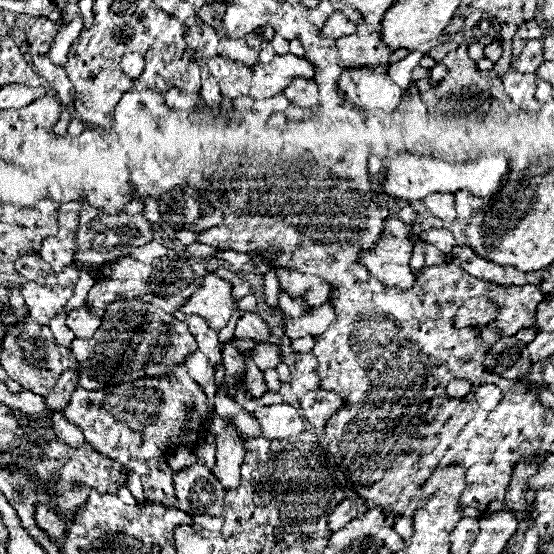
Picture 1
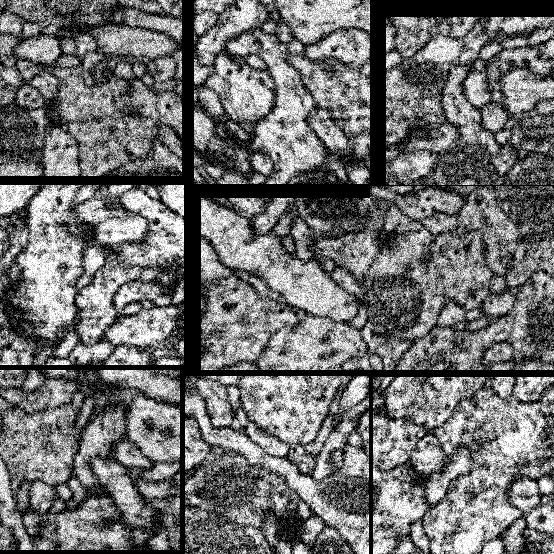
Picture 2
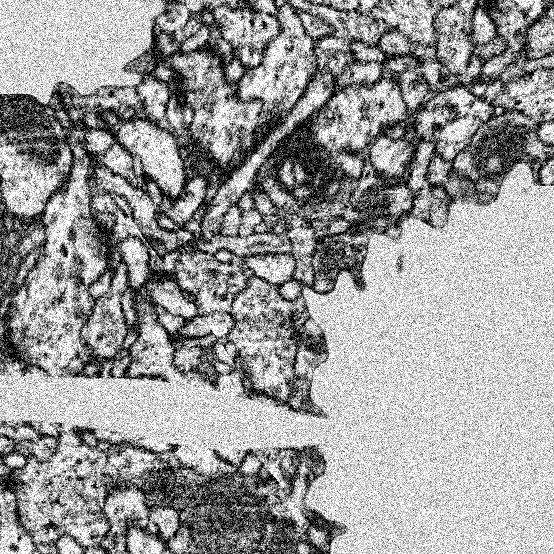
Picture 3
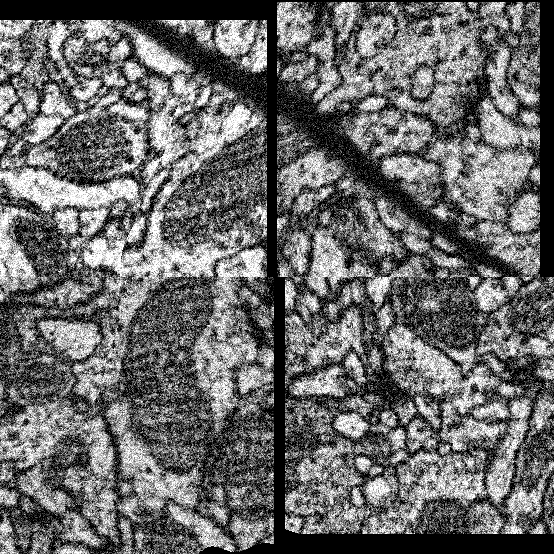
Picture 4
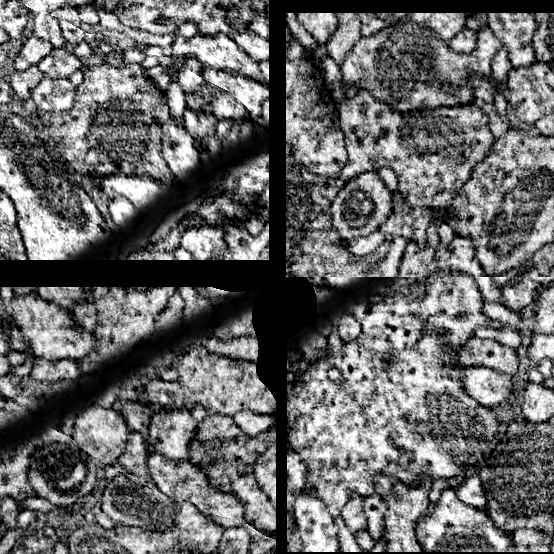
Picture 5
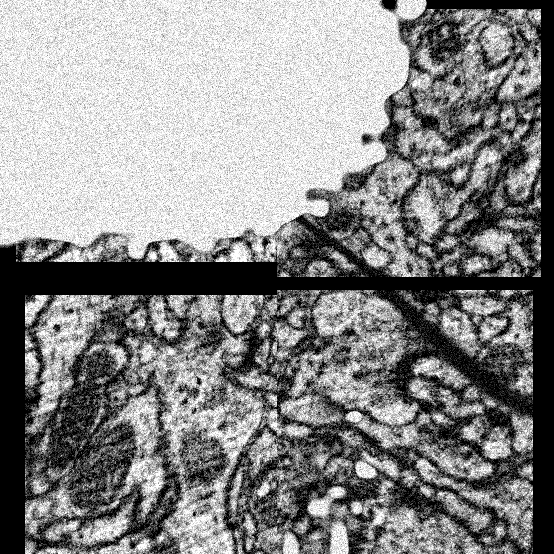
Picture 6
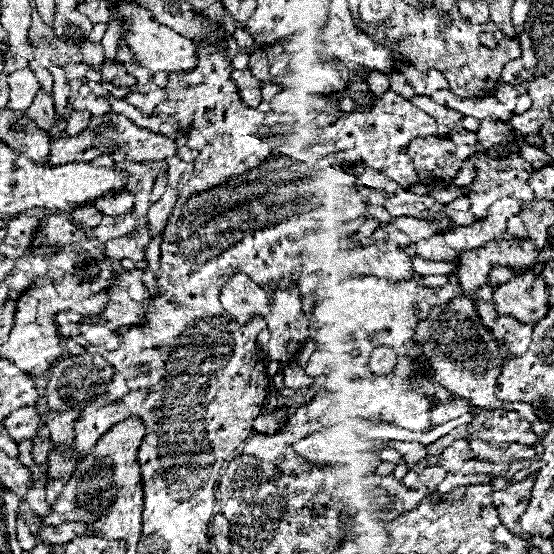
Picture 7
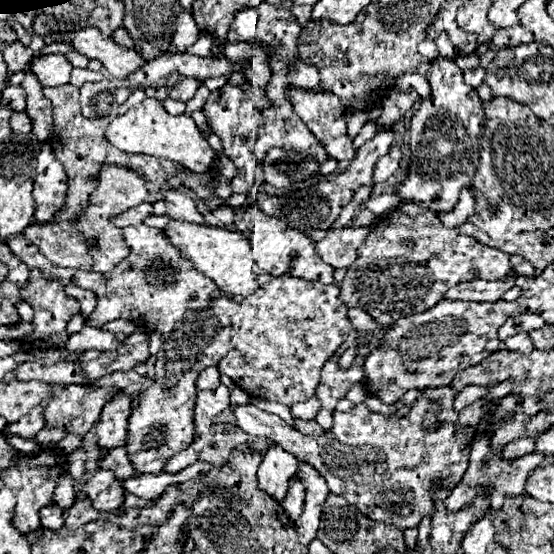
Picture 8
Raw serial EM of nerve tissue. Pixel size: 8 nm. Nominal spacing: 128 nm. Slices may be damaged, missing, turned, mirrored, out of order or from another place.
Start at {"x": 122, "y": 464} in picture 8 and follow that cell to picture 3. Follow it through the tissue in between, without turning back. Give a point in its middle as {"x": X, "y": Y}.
{"x": 168, "y": 521}

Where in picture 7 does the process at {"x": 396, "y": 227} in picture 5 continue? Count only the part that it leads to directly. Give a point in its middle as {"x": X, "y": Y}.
{"x": 432, "y": 477}

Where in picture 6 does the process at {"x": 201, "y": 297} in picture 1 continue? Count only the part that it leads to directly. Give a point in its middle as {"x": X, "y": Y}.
{"x": 350, "y": 321}

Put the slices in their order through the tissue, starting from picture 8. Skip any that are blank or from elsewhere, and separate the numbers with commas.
8, 2, 3, 5, 1, 4, 7, 6

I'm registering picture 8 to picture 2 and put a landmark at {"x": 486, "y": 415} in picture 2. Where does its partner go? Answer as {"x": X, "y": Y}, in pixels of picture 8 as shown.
{"x": 504, "y": 377}

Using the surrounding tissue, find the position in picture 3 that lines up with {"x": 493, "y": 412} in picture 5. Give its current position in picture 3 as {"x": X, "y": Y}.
{"x": 202, "y": 461}

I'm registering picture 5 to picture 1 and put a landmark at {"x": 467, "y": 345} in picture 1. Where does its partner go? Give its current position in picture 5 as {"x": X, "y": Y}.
{"x": 368, "y": 323}

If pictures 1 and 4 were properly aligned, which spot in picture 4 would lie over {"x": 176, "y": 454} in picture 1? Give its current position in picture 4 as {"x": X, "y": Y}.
{"x": 393, "y": 411}

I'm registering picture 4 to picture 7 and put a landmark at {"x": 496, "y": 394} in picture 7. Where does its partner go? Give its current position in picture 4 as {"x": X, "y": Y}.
{"x": 472, "y": 354}

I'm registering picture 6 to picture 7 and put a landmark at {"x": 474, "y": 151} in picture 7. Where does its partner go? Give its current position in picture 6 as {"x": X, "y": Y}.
{"x": 455, "y": 201}

